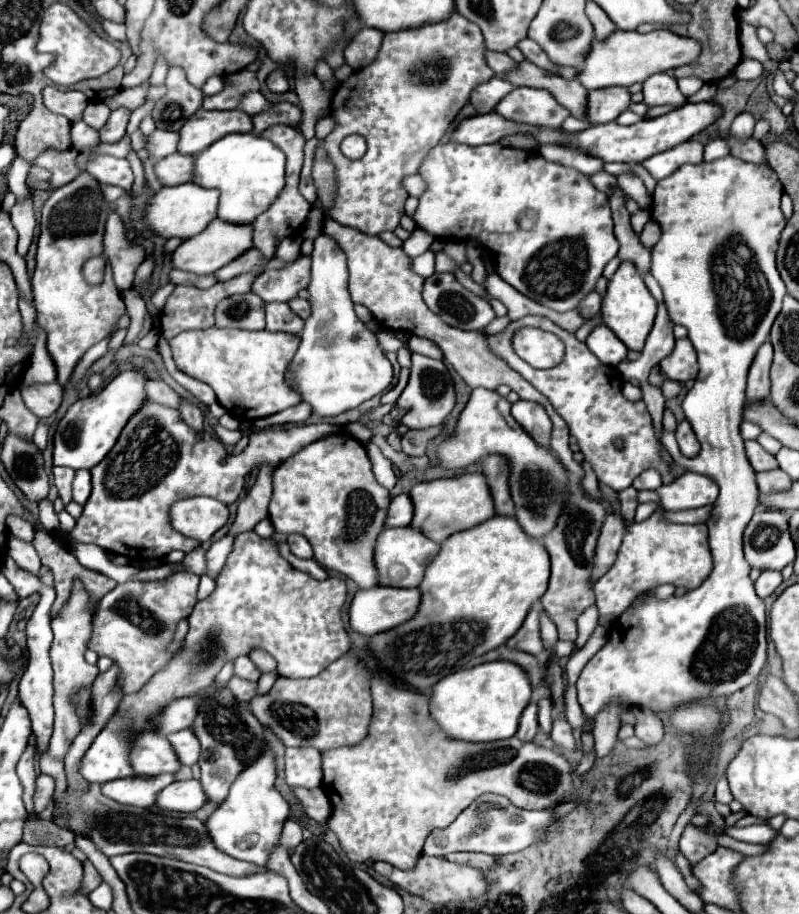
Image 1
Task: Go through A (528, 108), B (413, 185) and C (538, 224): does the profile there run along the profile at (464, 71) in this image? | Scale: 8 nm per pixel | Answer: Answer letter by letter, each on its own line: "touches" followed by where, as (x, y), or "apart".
A: apart
B: touches (403, 184)
C: touches (425, 156)

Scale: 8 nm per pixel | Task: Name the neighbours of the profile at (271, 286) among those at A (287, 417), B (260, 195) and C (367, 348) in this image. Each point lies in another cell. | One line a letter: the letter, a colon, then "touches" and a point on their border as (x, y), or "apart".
A: apart
B: apart
C: touches (310, 272)

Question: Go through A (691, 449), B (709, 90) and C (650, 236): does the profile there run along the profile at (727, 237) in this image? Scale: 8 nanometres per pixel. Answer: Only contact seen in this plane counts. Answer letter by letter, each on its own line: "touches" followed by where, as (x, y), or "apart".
A: touches (695, 437)
B: apart
C: touches (660, 231)

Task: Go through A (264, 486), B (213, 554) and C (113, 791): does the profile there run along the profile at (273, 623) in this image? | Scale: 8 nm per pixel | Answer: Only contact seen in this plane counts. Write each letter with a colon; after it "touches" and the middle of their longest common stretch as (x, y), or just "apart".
A: touches (244, 531)
B: touches (228, 556)
C: touches (117, 778)

